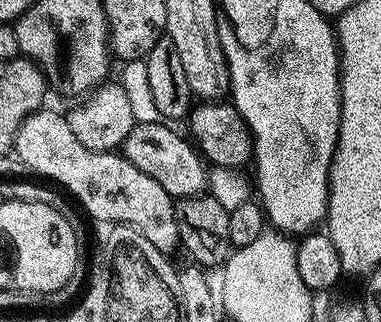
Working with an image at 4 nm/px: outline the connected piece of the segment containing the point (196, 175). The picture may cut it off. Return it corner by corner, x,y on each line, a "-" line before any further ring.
165,121
137,123
122,143
121,153
129,162
136,164
140,172
152,176
152,180
156,180
156,184
160,184
160,188
164,188
171,198
199,197
207,189
207,163
192,145
191,139
186,136
181,138
170,126
173,125

